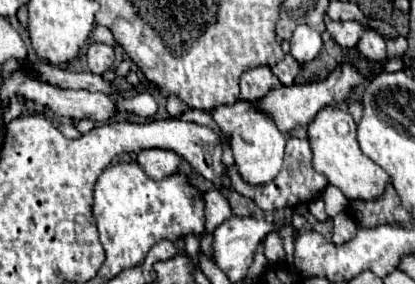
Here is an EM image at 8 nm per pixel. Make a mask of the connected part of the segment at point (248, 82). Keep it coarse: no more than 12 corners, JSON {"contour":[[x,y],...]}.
{"contour":[[270,67],[242,73],[240,99],[252,103],[280,81]]}

